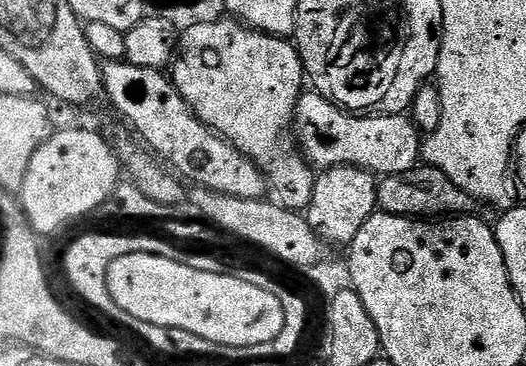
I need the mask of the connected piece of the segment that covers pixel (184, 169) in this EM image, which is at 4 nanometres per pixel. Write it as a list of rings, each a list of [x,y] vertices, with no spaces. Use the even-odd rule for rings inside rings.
[[[110,59],[103,64],[104,95],[112,102],[112,107],[137,131],[135,134],[142,140],[143,146],[159,157],[177,176],[183,177],[189,184],[205,191],[222,193],[230,197],[243,199],[264,199],[269,194],[270,183],[255,161],[246,157],[218,132],[207,127],[190,109],[190,105],[178,93],[171,78],[163,70],[154,67],[143,67],[129,63],[127,59]]]

